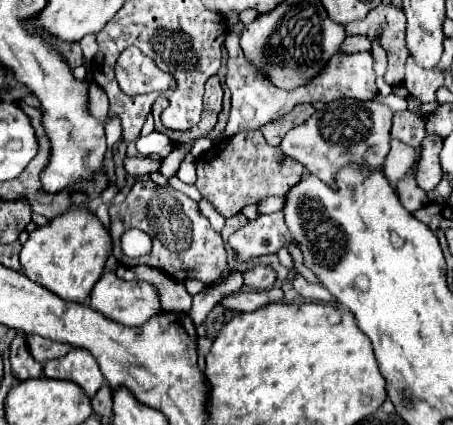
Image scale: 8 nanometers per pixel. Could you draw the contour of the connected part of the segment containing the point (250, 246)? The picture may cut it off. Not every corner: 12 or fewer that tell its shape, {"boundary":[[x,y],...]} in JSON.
{"boundary":[[282,211],[260,215],[228,239],[238,261],[278,253],[294,237]]}

